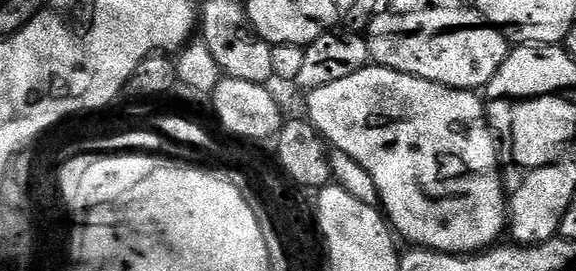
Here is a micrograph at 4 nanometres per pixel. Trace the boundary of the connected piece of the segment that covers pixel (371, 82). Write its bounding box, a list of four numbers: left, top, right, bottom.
[305,63,508,255]

